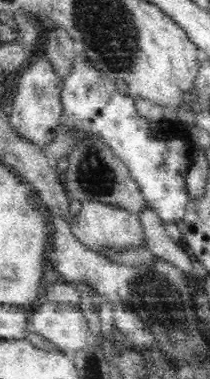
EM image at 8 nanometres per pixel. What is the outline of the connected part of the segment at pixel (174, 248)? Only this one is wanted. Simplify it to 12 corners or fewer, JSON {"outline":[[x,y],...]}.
{"outline":[[151,209],[140,220],[149,255],[184,274],[194,271],[194,255],[170,239]]}

